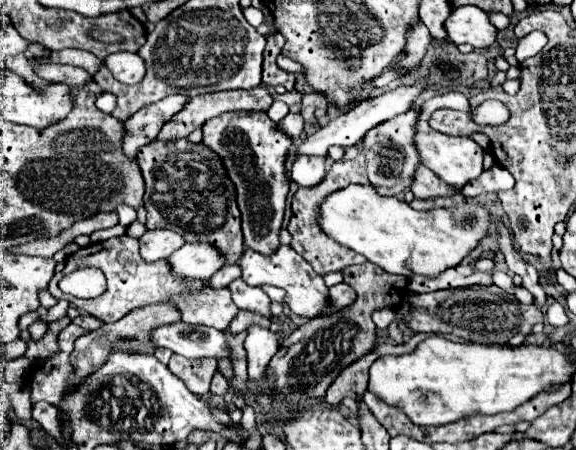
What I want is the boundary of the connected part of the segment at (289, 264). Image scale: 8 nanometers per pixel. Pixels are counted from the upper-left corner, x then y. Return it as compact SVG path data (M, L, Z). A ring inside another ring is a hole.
M279 246L273 254L261 254L255 252L251 248L245 248L245 252L241 254L239 262L241 266L241 278L249 284L249 286L263 286L263 284L271 284L271 286L279 286L287 292L287 306L291 308L293 314L305 316L305 318L315 318L321 312L327 312L327 286L323 282L323 278L319 274L313 272L313 268L309 266L307 260L303 260L291 246Z

